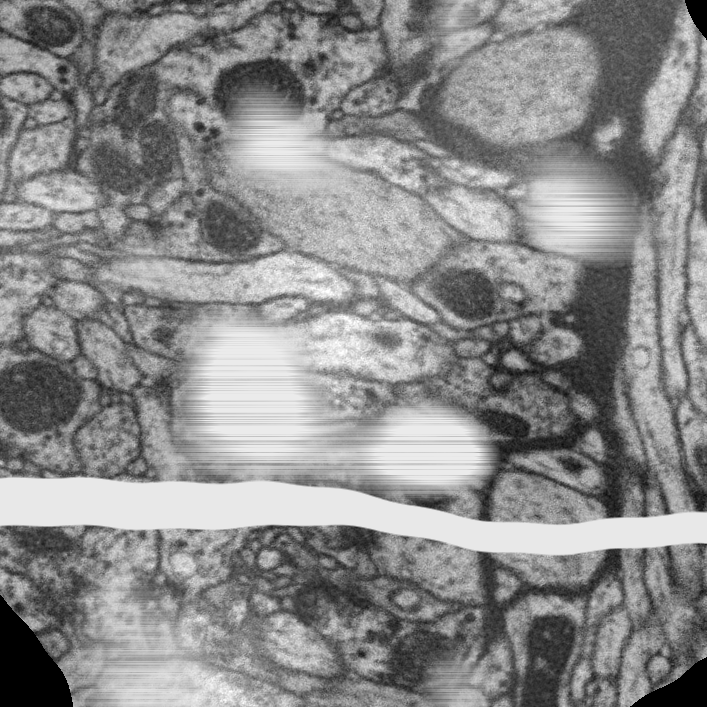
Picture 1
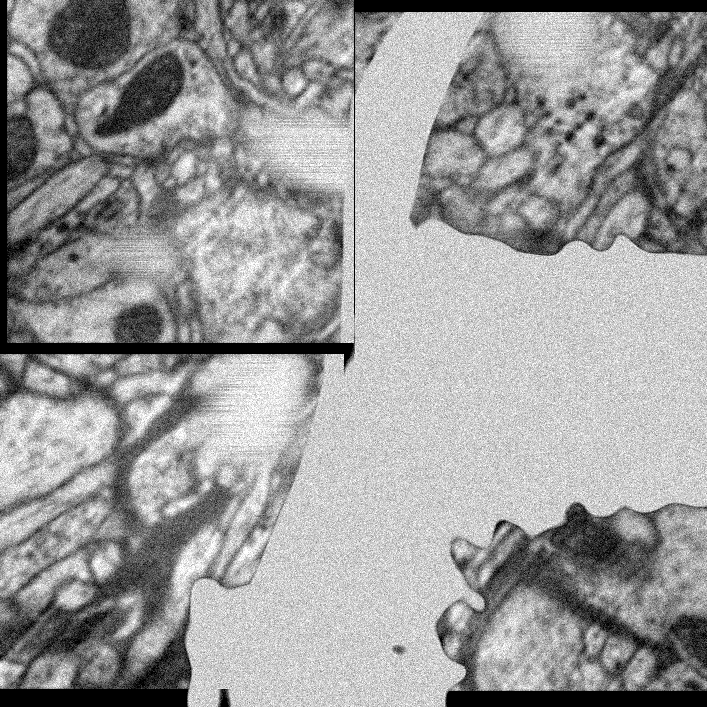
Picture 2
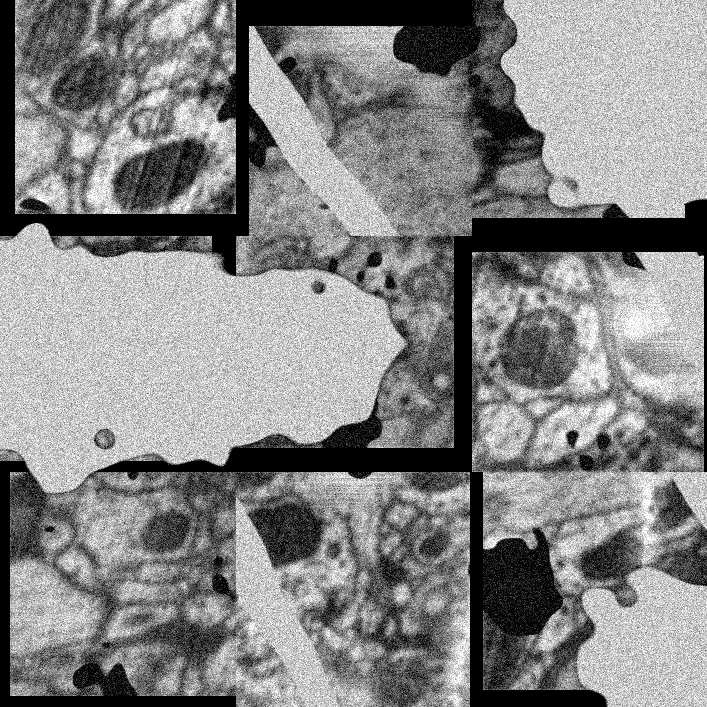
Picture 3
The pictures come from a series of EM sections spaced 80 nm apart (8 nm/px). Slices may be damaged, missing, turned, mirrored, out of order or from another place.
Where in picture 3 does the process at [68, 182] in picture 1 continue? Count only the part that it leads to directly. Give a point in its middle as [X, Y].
[173, 24]

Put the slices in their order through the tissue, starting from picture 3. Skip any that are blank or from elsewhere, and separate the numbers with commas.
3, 2, 1

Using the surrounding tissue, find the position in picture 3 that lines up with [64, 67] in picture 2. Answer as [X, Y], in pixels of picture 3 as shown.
[617, 276]

